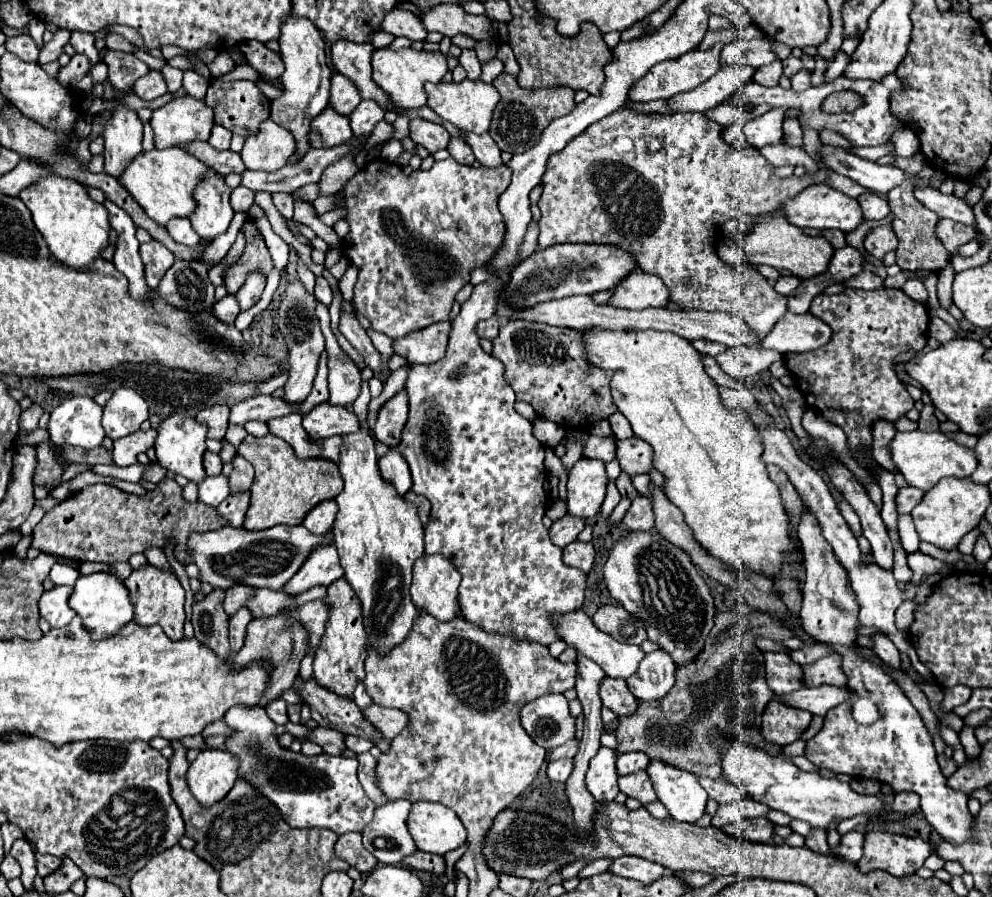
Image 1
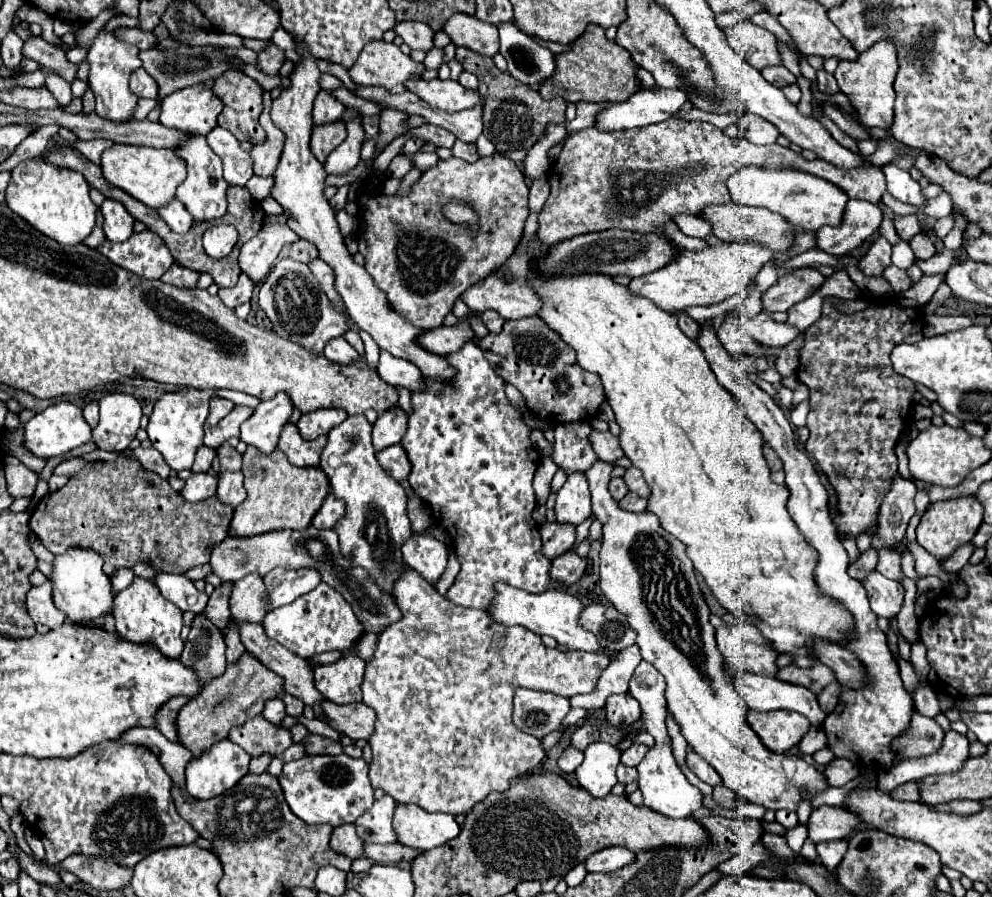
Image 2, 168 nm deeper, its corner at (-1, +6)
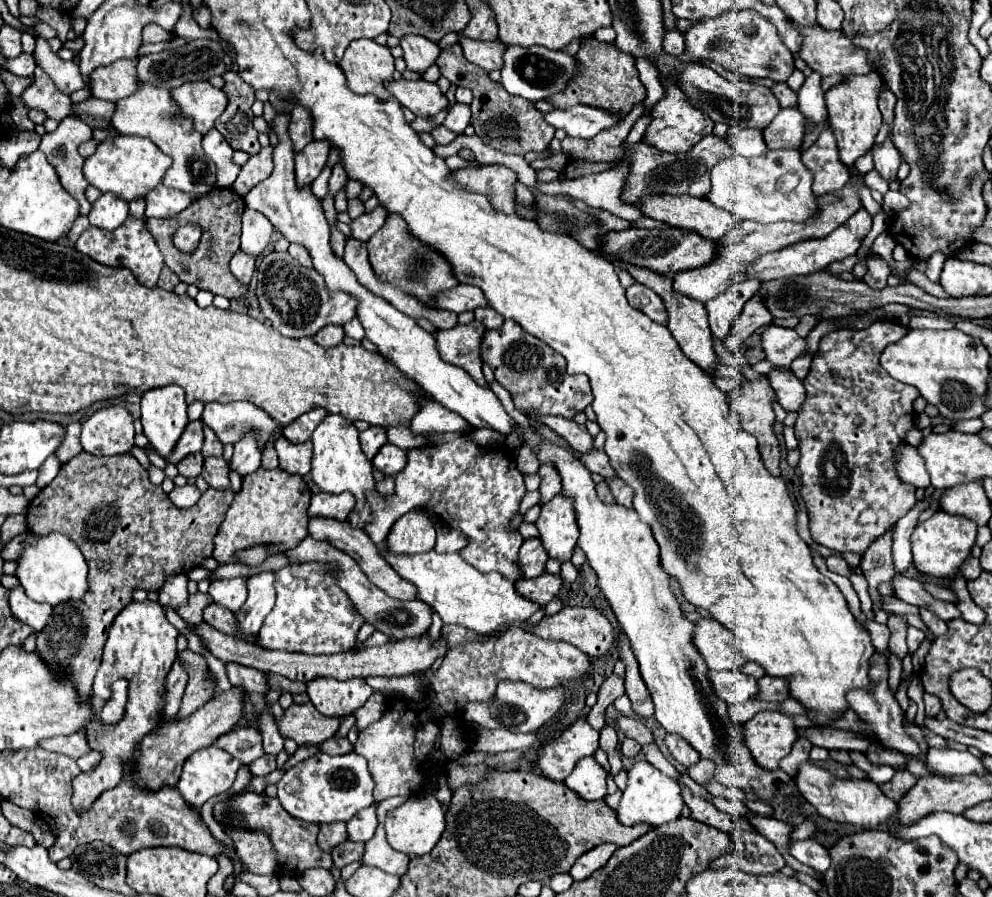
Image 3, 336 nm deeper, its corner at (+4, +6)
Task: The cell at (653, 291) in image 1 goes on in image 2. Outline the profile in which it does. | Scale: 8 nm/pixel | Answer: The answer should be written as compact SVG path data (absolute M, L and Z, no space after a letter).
M721 243L715 247L705 247L703 251L685 251L679 255L679 259L671 261L663 269L631 279L629 289L641 297L651 299L665 311L683 311L693 305L715 305L745 289L761 271L761 267L769 263L769 259L773 259L773 251L761 243Z

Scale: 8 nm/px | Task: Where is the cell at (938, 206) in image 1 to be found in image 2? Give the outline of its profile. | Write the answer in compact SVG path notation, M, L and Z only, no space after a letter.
M887 165L883 167L885 179L887 179L887 191L903 201L903 203L911 203L911 205L925 205L927 201L921 195L921 187L917 181L911 179L909 171L899 169L897 165Z

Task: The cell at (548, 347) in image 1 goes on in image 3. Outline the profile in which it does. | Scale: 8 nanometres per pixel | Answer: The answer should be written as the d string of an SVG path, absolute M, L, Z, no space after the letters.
M504 321L500 329L486 331L480 357L496 375L496 381L510 391L512 401L522 413L560 415L572 419L592 403L592 387L586 375L568 375L566 361L544 341L526 333L516 321Z

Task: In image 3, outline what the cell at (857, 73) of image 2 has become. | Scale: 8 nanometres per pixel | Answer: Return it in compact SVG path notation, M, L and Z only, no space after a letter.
M870 71L866 75L848 75L848 77L844 77L844 81L840 81L838 85L834 85L826 91L826 107L828 107L830 125L832 125L836 141L838 141L840 161L846 167L852 167L854 161L862 153L872 149L874 135L882 127L882 115L880 115L880 107L878 107L880 91L882 91L882 77L878 71Z

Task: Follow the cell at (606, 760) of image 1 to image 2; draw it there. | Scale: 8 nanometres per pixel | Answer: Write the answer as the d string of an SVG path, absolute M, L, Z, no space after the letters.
M593 743L585 749L585 761L577 767L575 777L579 785L593 797L605 797L617 783L615 767L619 765L619 751L607 743Z

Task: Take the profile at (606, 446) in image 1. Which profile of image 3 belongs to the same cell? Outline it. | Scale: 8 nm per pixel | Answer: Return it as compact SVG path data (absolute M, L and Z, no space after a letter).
M552 461L542 463L538 473L540 473L540 477L542 477L542 485L540 485L542 501L540 501L540 503L546 503L546 501L550 501L554 495L558 495L558 493L562 491L560 473L558 473L558 469L554 467L554 463L552 463Z

